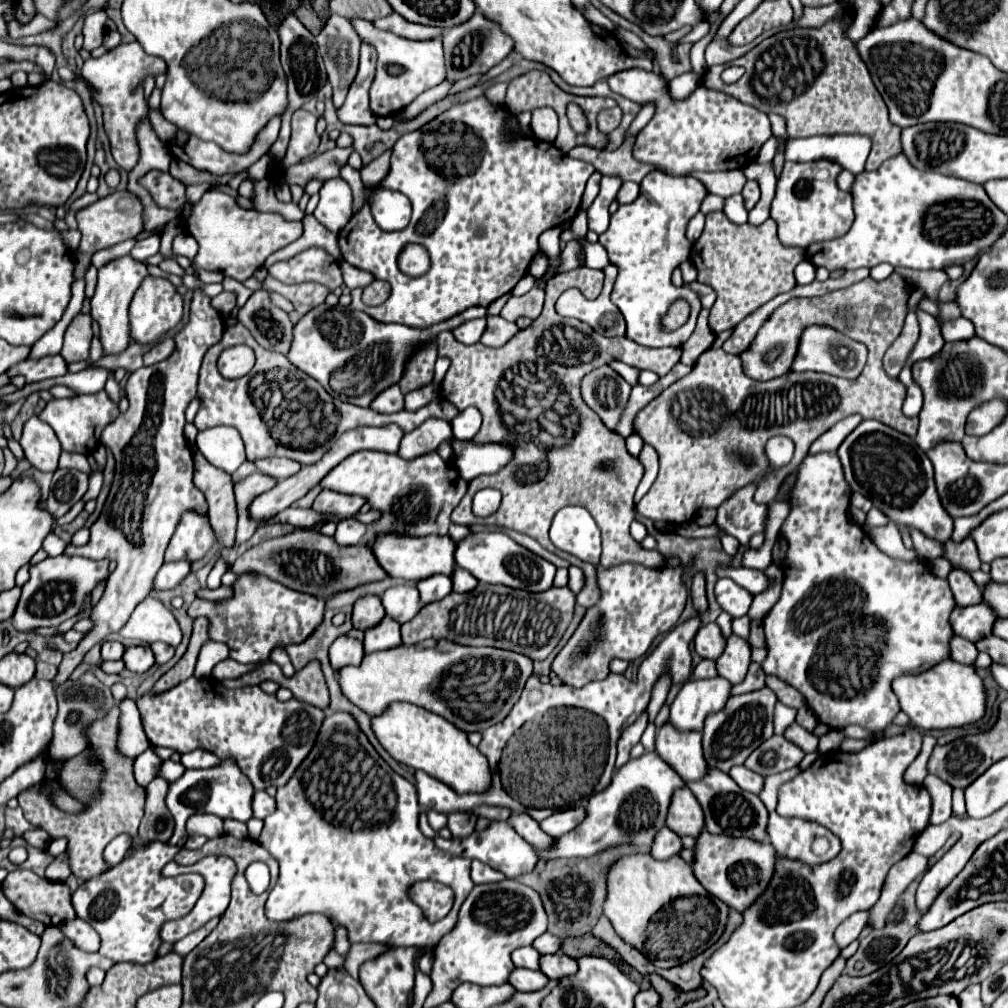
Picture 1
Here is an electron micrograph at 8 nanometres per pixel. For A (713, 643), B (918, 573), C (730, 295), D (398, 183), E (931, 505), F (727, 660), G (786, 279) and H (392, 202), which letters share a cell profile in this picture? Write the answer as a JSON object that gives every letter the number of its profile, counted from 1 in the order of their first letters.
{"A":1,"B":2,"C":3,"D":4,"E":5,"F":6,"G":3,"H":7}

